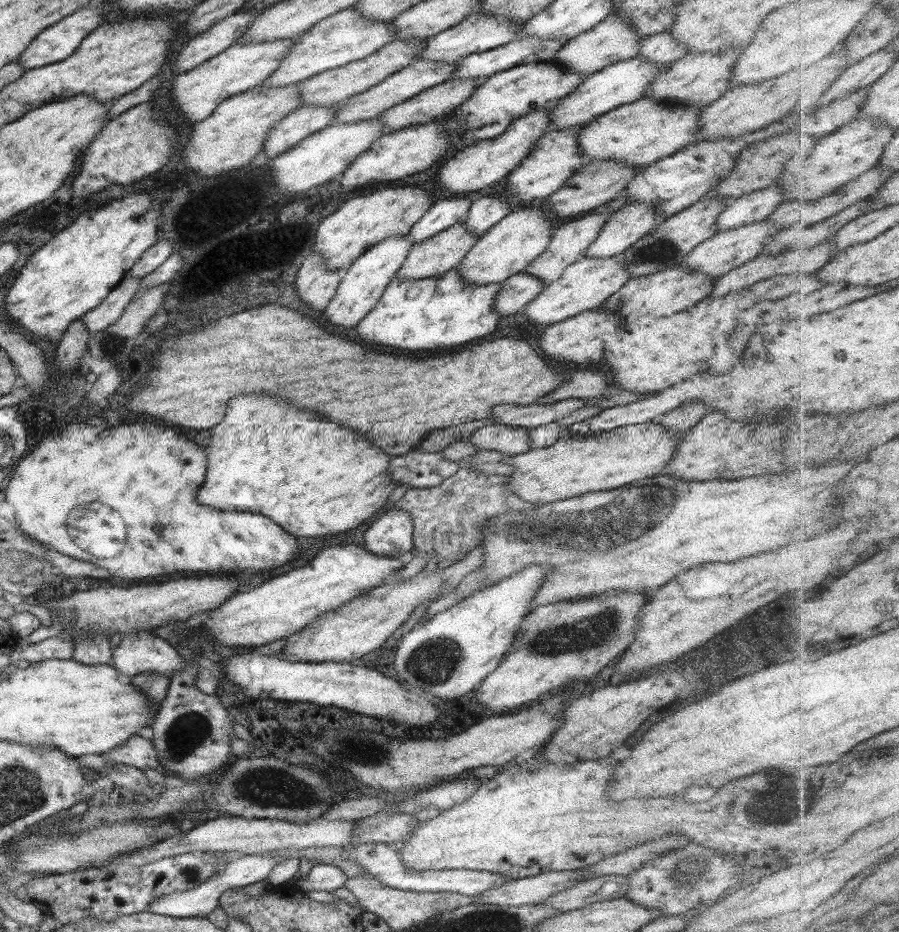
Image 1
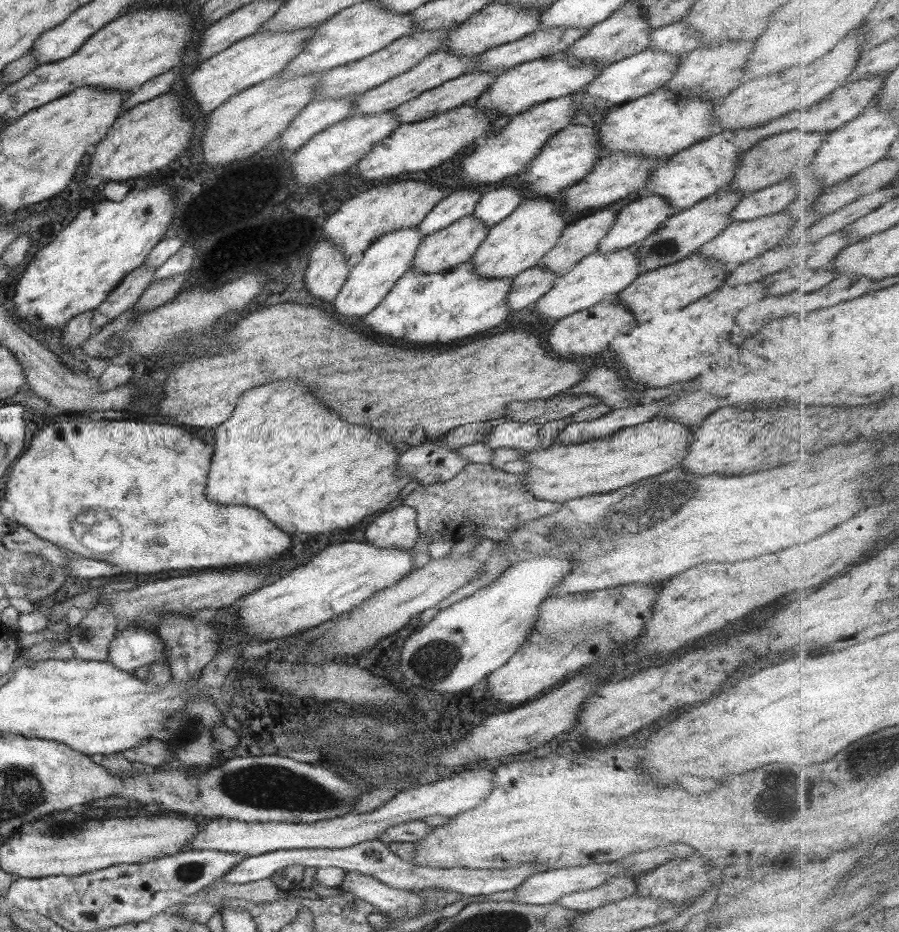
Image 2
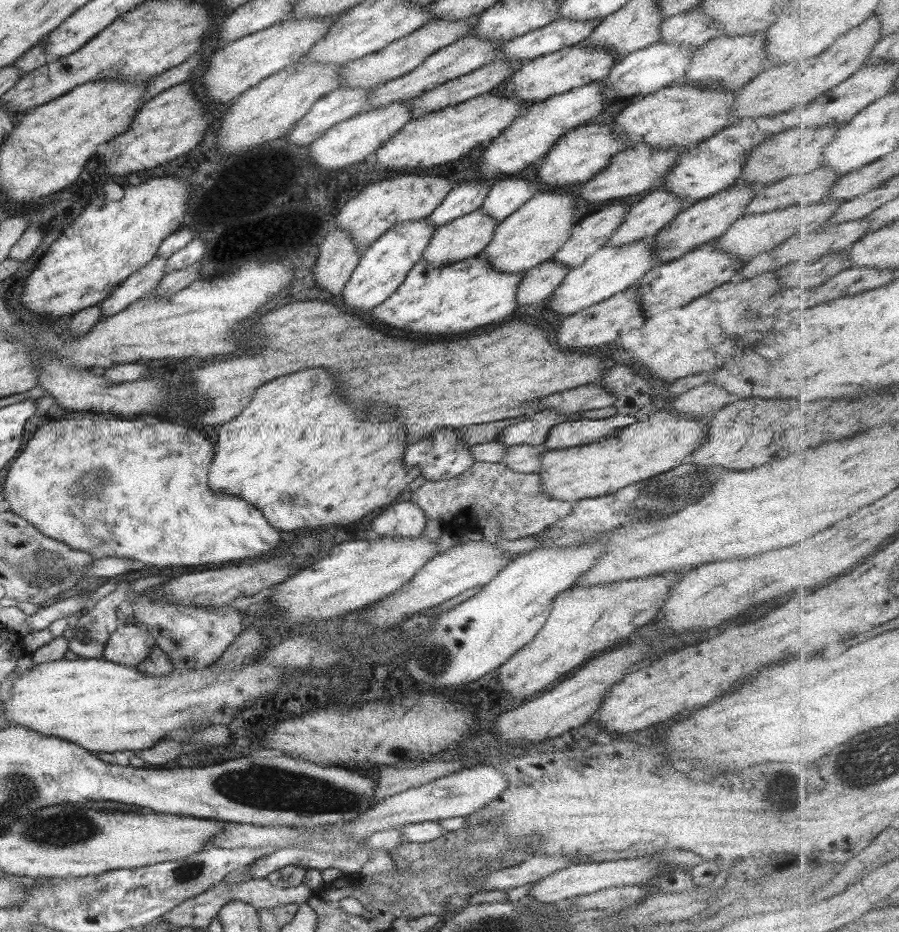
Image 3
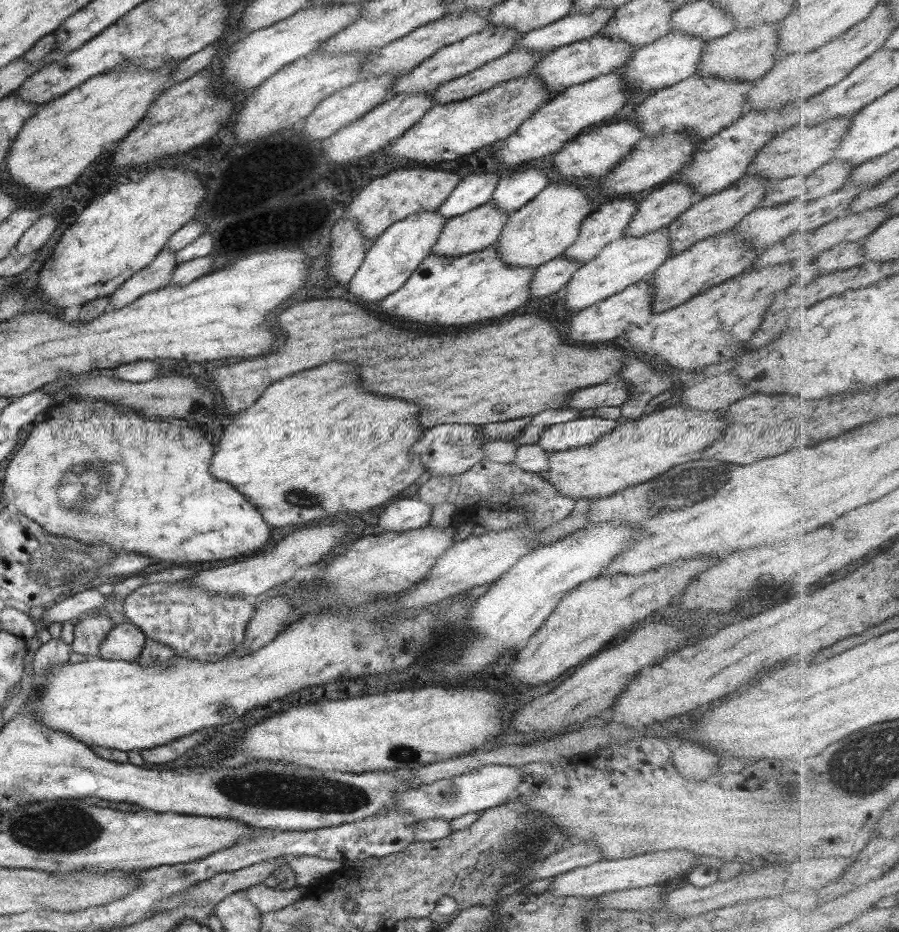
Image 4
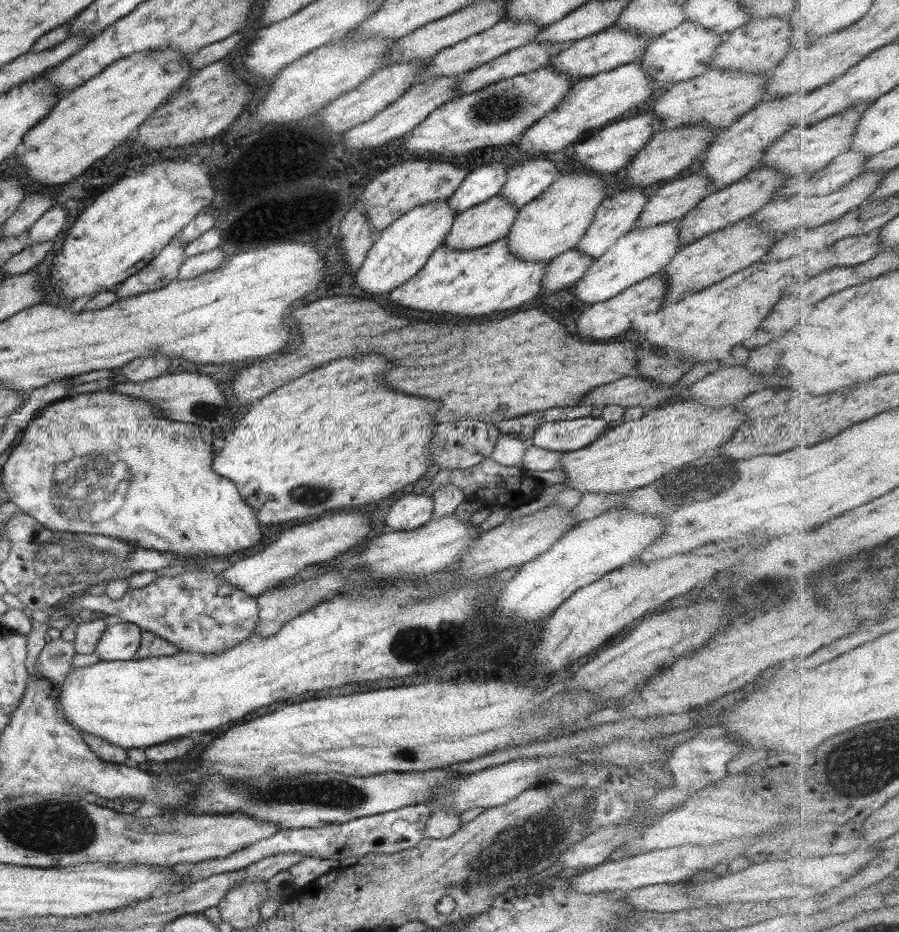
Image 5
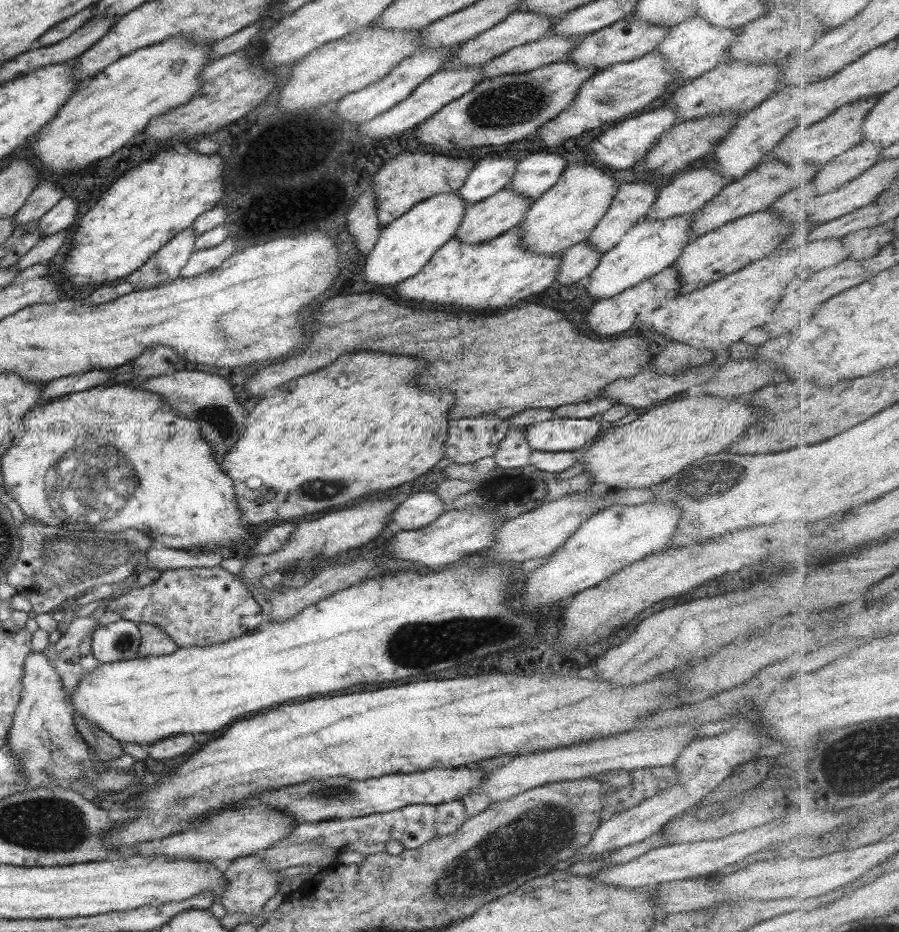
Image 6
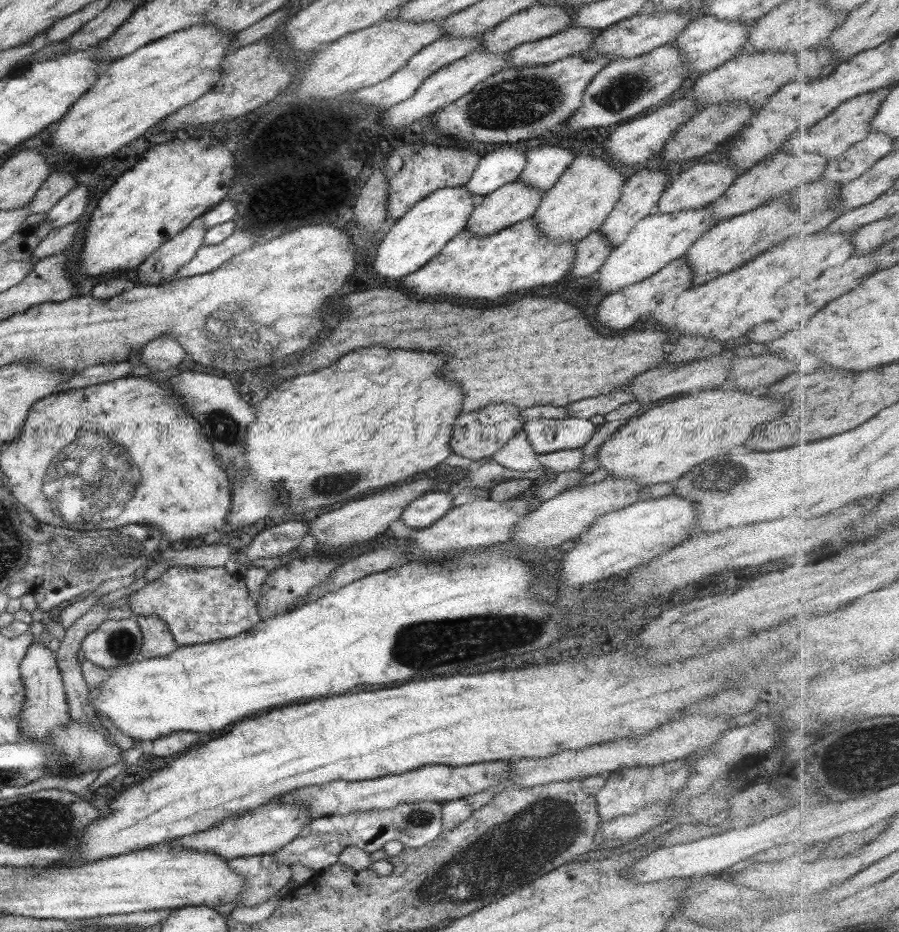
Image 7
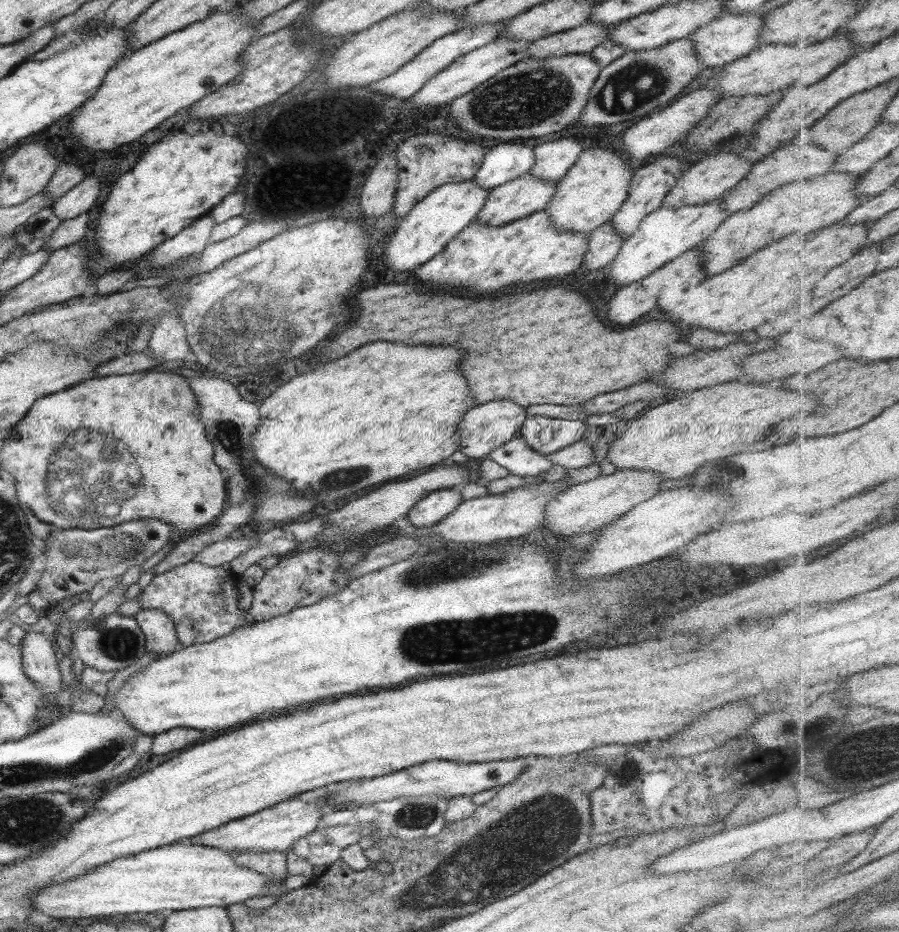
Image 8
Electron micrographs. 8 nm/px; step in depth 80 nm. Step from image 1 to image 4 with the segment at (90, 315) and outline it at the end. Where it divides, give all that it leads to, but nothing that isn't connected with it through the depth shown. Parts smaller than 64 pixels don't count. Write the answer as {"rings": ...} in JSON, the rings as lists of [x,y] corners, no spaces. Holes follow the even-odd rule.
{"rings":[[[163,247],[148,266],[132,274],[109,295],[107,310],[121,308],[147,291],[154,291],[167,285],[177,266],[175,253]]]}

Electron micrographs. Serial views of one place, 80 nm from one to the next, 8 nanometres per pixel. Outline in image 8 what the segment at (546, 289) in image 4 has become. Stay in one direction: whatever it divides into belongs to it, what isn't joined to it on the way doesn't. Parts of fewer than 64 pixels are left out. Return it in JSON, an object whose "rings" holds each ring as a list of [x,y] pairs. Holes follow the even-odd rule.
{"rings":[[[609,223],[601,224],[588,234],[588,247],[583,257],[583,268],[597,270],[607,266],[619,254],[622,242],[620,234]]]}

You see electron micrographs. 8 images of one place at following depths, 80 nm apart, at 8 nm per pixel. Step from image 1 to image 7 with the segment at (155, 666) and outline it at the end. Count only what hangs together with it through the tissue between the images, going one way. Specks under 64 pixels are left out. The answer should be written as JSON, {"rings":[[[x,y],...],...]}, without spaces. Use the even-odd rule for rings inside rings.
{"rings":[[[135,618],[105,619],[80,640],[84,660],[109,671],[142,660],[141,647],[142,634]]]}

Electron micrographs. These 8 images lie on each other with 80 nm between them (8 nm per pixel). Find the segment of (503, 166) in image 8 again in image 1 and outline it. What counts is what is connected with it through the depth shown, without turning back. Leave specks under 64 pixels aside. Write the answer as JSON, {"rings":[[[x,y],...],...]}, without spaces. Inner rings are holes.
{"rings":[[[447,198],[435,202],[425,215],[413,224],[407,234],[408,239],[415,244],[439,234],[453,224],[462,223],[470,204],[465,198]]]}

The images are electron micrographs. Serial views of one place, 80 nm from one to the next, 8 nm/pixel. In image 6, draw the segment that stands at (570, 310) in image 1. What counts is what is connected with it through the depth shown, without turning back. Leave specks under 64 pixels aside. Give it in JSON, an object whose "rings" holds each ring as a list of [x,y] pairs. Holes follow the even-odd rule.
{"rings":[[[690,215],[671,216],[671,218],[665,220],[641,220],[631,227],[614,248],[602,254],[595,270],[585,279],[585,284],[589,284],[589,288],[587,288],[589,296],[593,296],[595,300],[599,300],[599,298],[607,299],[672,266],[675,260],[679,258],[685,245],[693,239],[690,236],[692,232],[690,231],[689,220]]]}

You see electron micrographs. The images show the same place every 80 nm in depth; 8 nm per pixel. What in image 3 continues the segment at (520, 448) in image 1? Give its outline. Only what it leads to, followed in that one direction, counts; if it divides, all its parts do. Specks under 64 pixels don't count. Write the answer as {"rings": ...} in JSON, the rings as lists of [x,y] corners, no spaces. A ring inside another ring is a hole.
{"rings":[[[554,411],[534,412],[532,416],[520,423],[504,428],[497,441],[506,447],[541,445],[549,428],[554,424],[567,421],[568,417],[569,415],[557,415]]]}

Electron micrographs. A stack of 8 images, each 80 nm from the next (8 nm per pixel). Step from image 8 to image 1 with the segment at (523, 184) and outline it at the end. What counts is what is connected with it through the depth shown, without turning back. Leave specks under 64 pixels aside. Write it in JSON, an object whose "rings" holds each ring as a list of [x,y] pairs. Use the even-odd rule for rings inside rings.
{"rings":[[[463,223],[415,243],[393,279],[422,279],[455,269],[478,237],[465,230]]]}

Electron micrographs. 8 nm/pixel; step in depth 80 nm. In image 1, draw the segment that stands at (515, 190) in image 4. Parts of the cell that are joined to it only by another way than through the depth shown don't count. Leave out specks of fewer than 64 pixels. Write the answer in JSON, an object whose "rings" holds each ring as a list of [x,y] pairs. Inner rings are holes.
{"rings":[[[493,194],[471,203],[462,223],[465,230],[479,238],[507,214],[510,214],[509,202],[505,195]]]}

